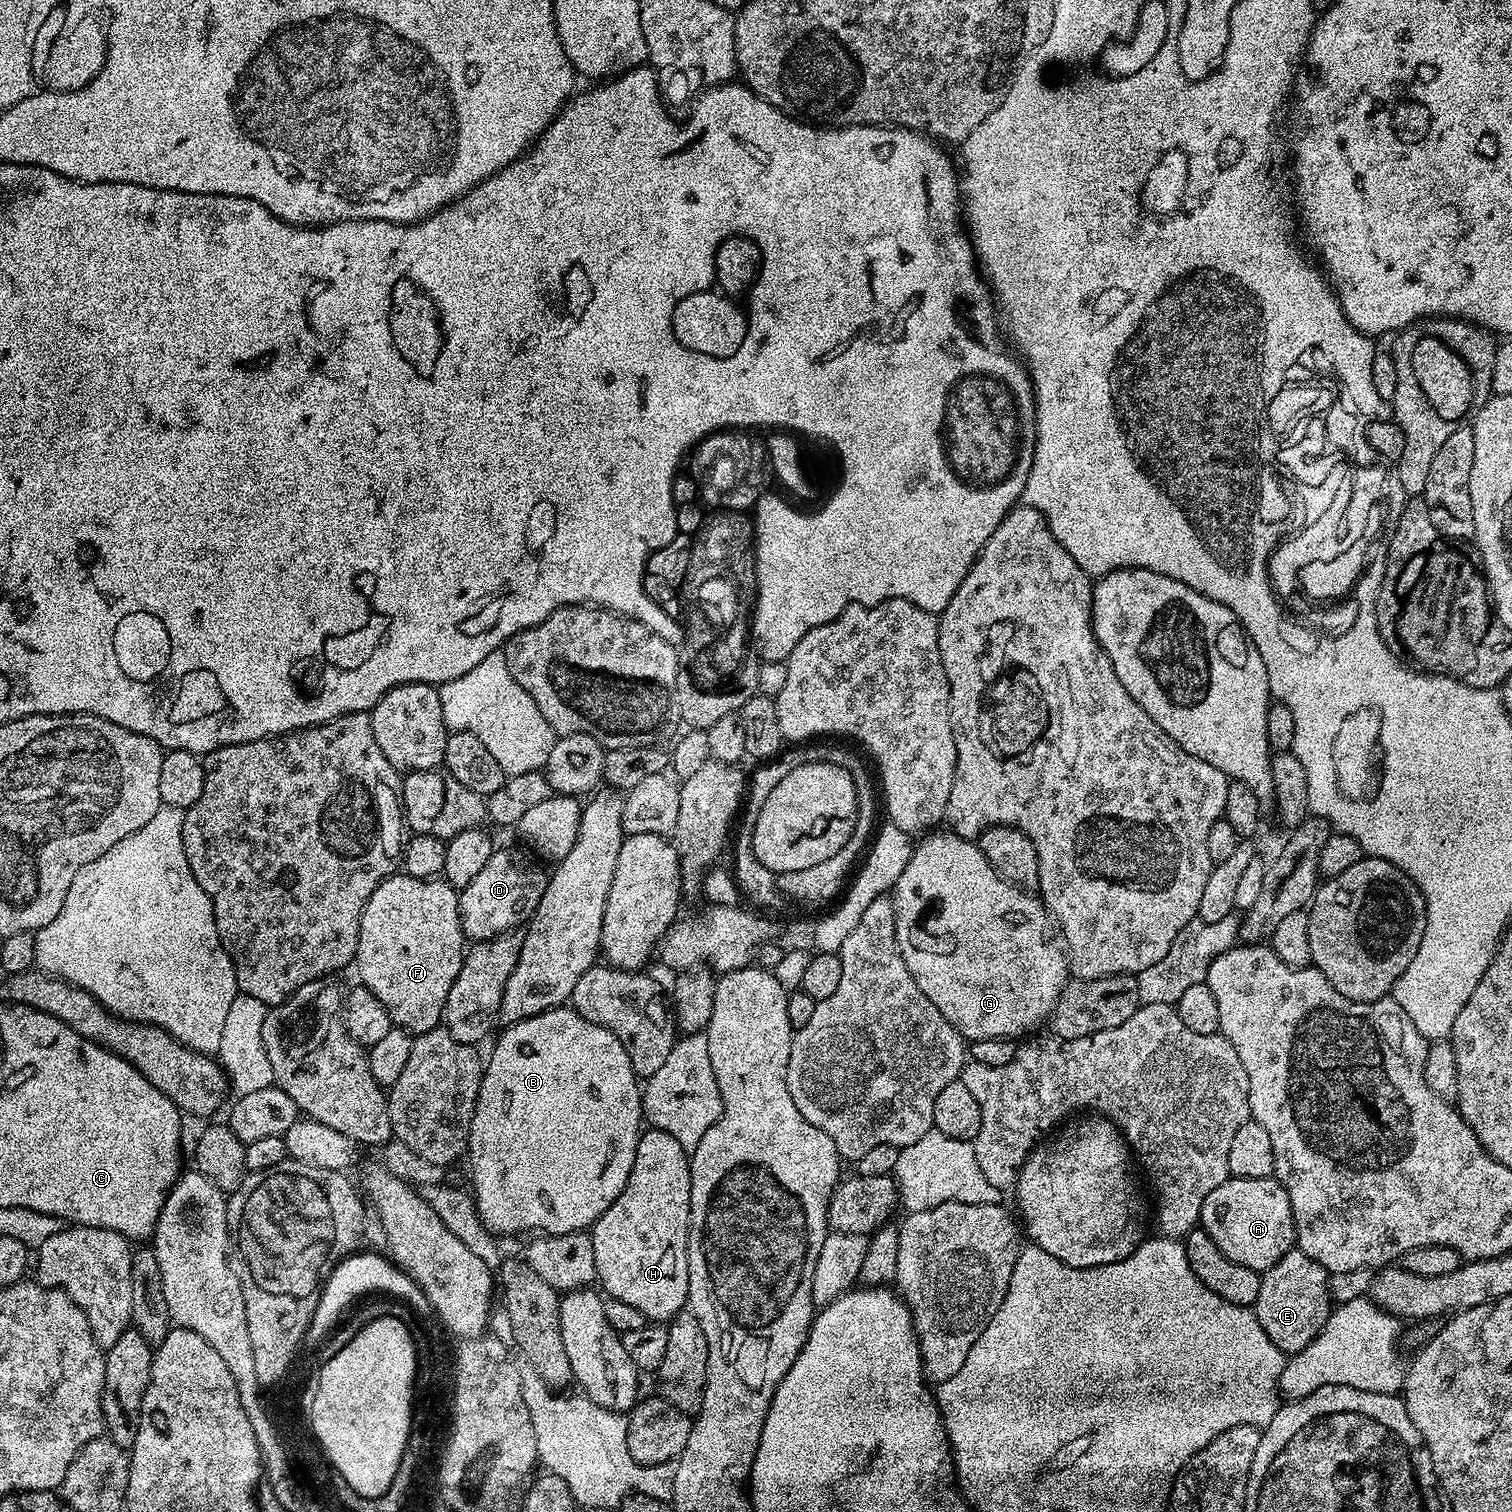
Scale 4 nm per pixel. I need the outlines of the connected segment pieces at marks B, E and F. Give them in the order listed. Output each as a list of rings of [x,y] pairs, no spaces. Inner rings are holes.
[[[571,1007],[551,1008],[537,1016],[519,1020],[517,1024],[509,1024],[503,1031],[504,1033],[497,1038],[492,1053],[486,1056],[480,1078],[480,1093],[476,1099],[476,1109],[468,1135],[466,1161],[468,1160],[469,1166],[472,1167],[470,1191],[475,1199],[480,1221],[486,1225],[489,1232],[493,1234],[501,1232],[504,1236],[512,1236],[515,1232],[561,1236],[591,1229],[597,1218],[612,1205],[614,1198],[622,1194],[626,1178],[630,1178],[630,1170],[634,1166],[636,1147],[642,1131],[641,1081],[630,1066],[626,1050],[622,1050],[622,1042],[618,1042],[618,1038],[614,1038],[610,1030],[594,1022],[586,1022],[586,1018],[572,1011]]]
[[[1295,1246],[1261,1275],[1254,1311],[1262,1330],[1266,1330],[1270,1342],[1274,1342],[1278,1350],[1286,1354],[1301,1352],[1326,1326],[1334,1307],[1328,1292],[1329,1275],[1314,1258],[1302,1254]]]
[[[397,874],[386,877],[370,894],[370,902],[362,910],[362,922],[358,934],[358,950],[354,968],[360,971],[359,983],[386,1006],[393,1025],[406,1032],[419,1034],[441,1027],[446,998],[466,951],[466,937],[460,925],[460,898],[457,889],[447,880],[419,880],[413,876]]]

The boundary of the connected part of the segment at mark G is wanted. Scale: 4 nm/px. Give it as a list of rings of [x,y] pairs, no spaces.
[[[936,830],[925,835],[921,839],[925,840],[921,844],[919,841],[913,847],[910,862],[906,862],[906,870],[902,870],[902,878],[898,878],[894,889],[892,904],[896,907],[896,941],[898,950],[902,954],[902,962],[906,962],[906,970],[910,970],[914,982],[918,982],[918,990],[922,990],[922,994],[926,994],[926,998],[930,998],[930,1002],[934,1002],[934,1006],[938,1006],[938,1010],[942,1010],[942,1018],[946,1018],[946,1022],[953,1024],[965,1041],[1002,1038],[1003,1036],[1023,1037],[1028,1034],[1023,1034],[1023,1032],[1038,1027],[1043,1020],[1045,1023],[1051,1017],[1052,1007],[1058,1002],[1065,984],[1070,979],[1068,962],[1061,945],[1059,943],[1056,943],[1057,945],[1048,944],[1048,924],[1050,928],[1048,909],[1031,891],[1017,888],[1015,884],[1003,880],[990,866],[990,862],[986,862],[979,843],[964,840],[951,830],[940,831]]]

